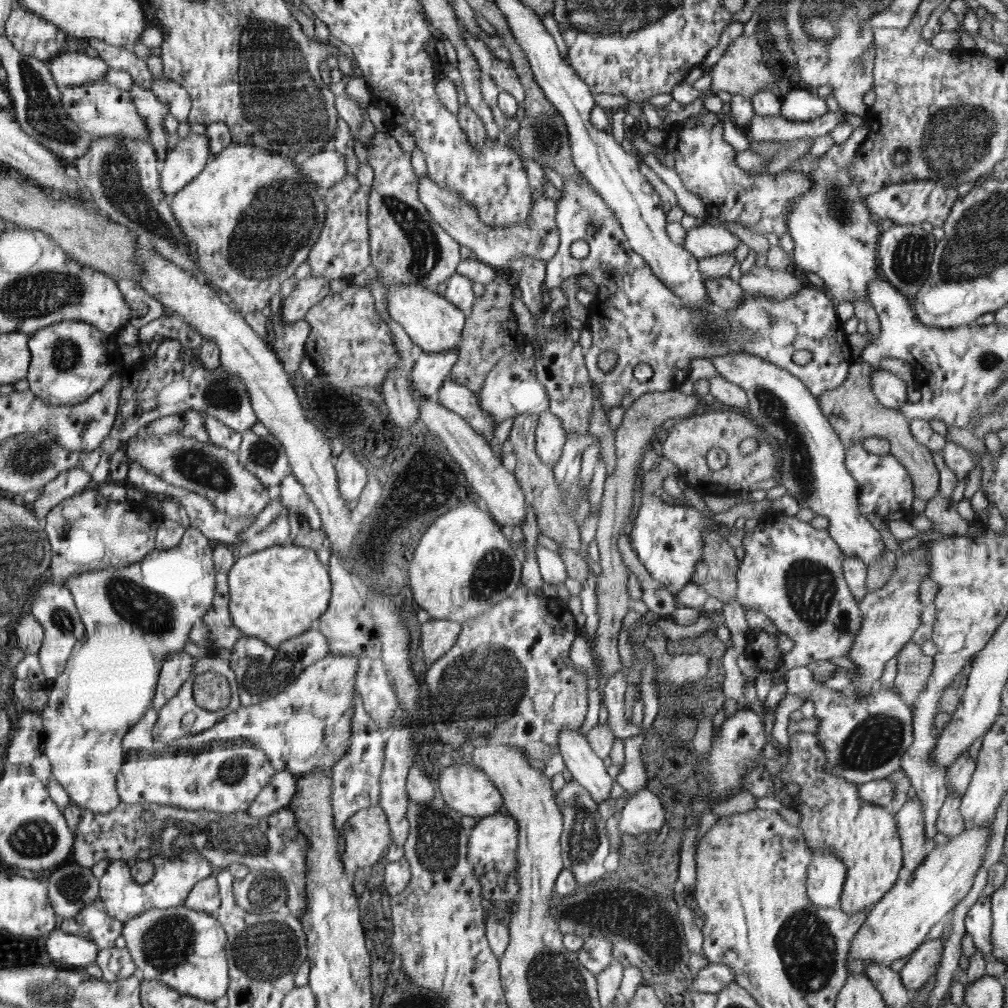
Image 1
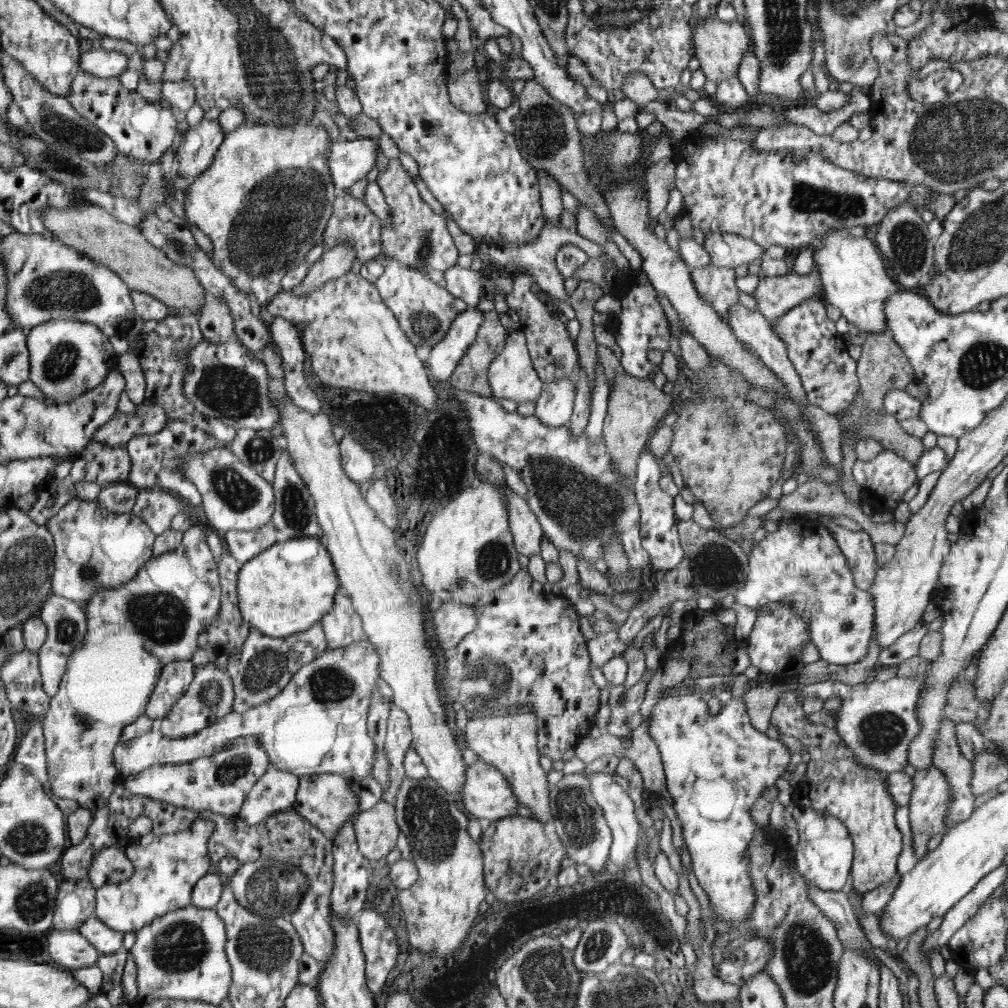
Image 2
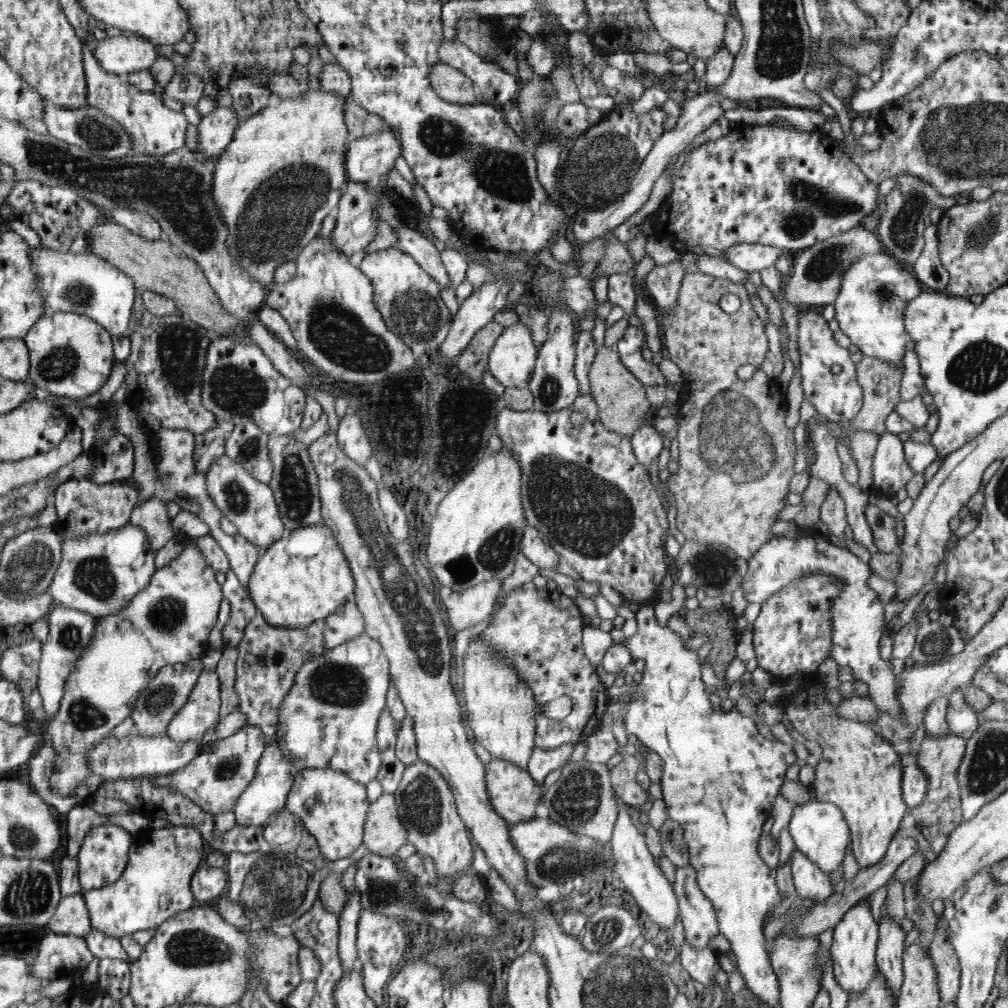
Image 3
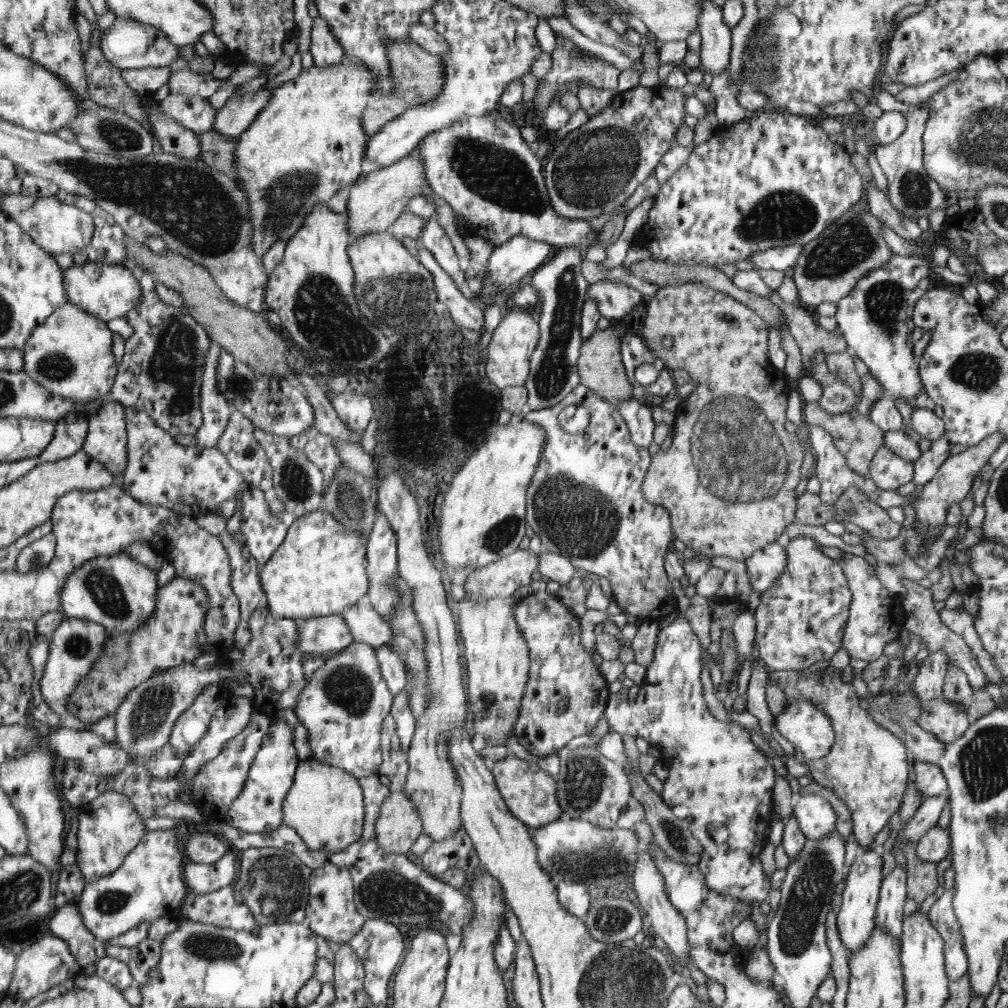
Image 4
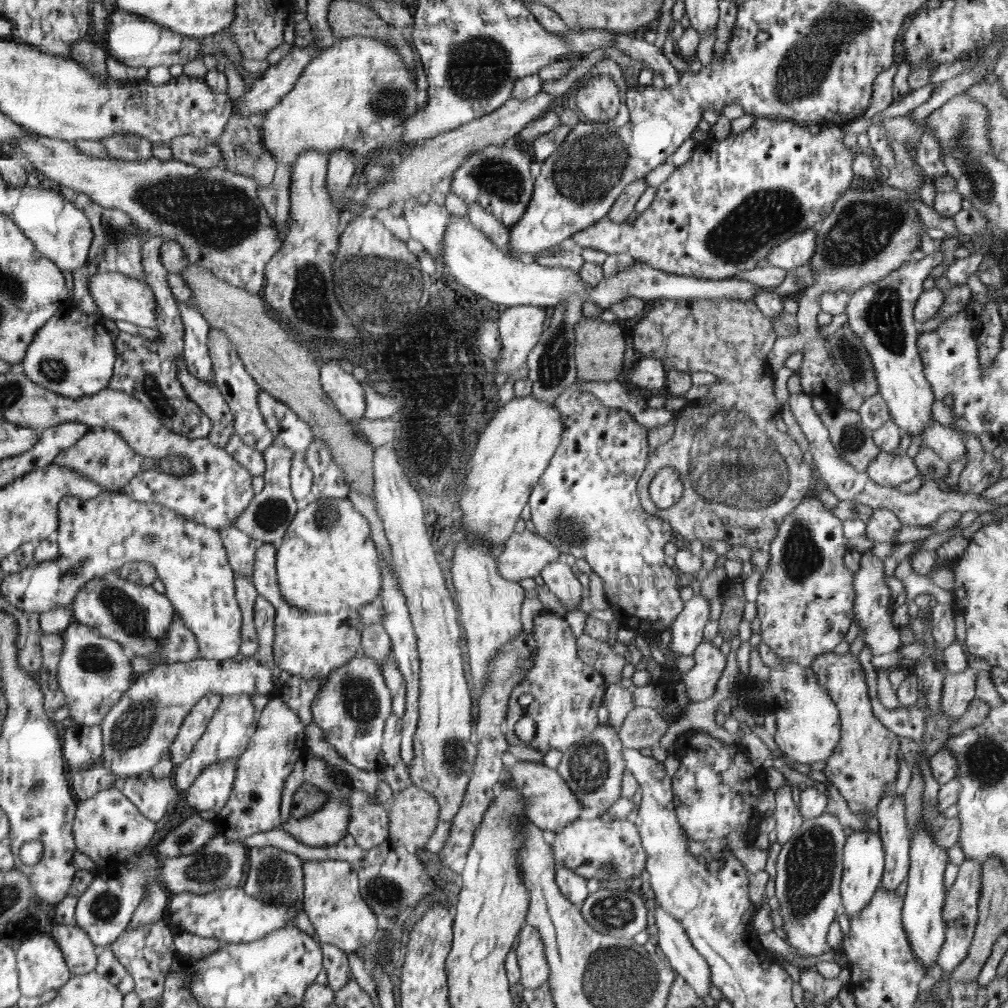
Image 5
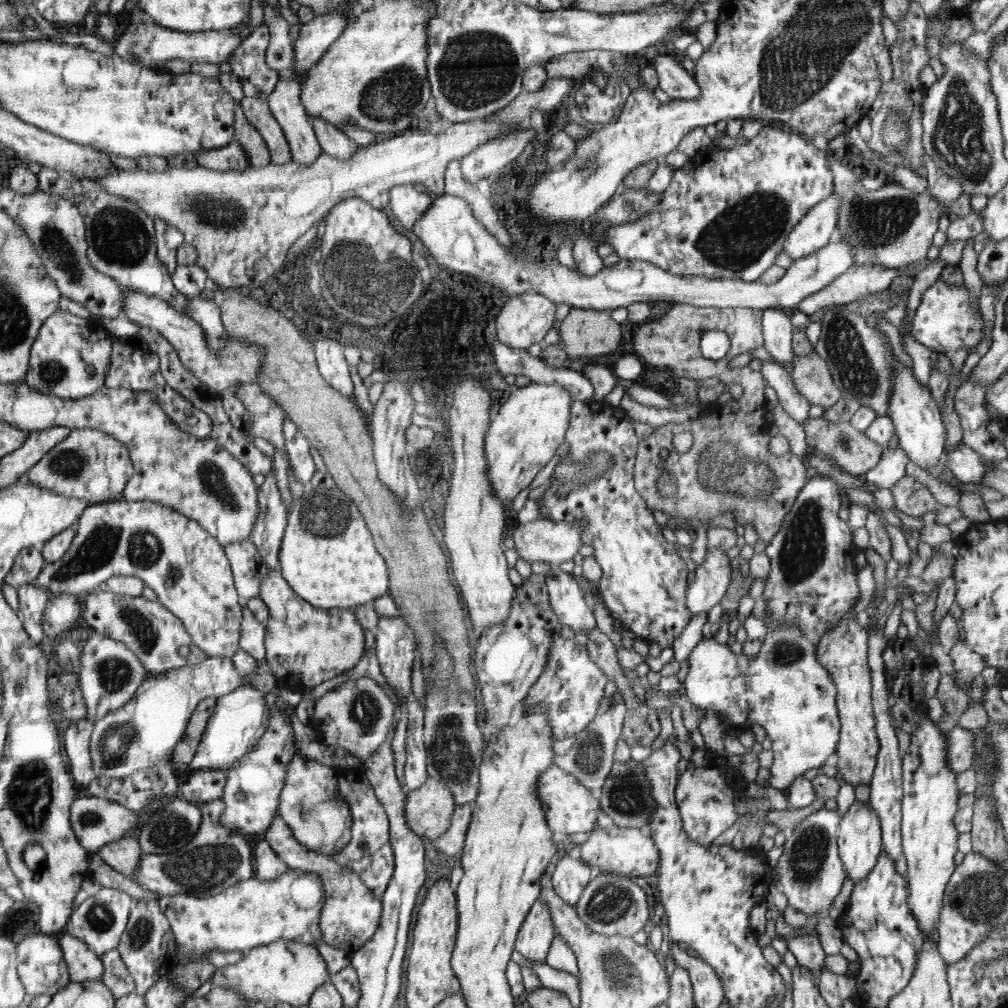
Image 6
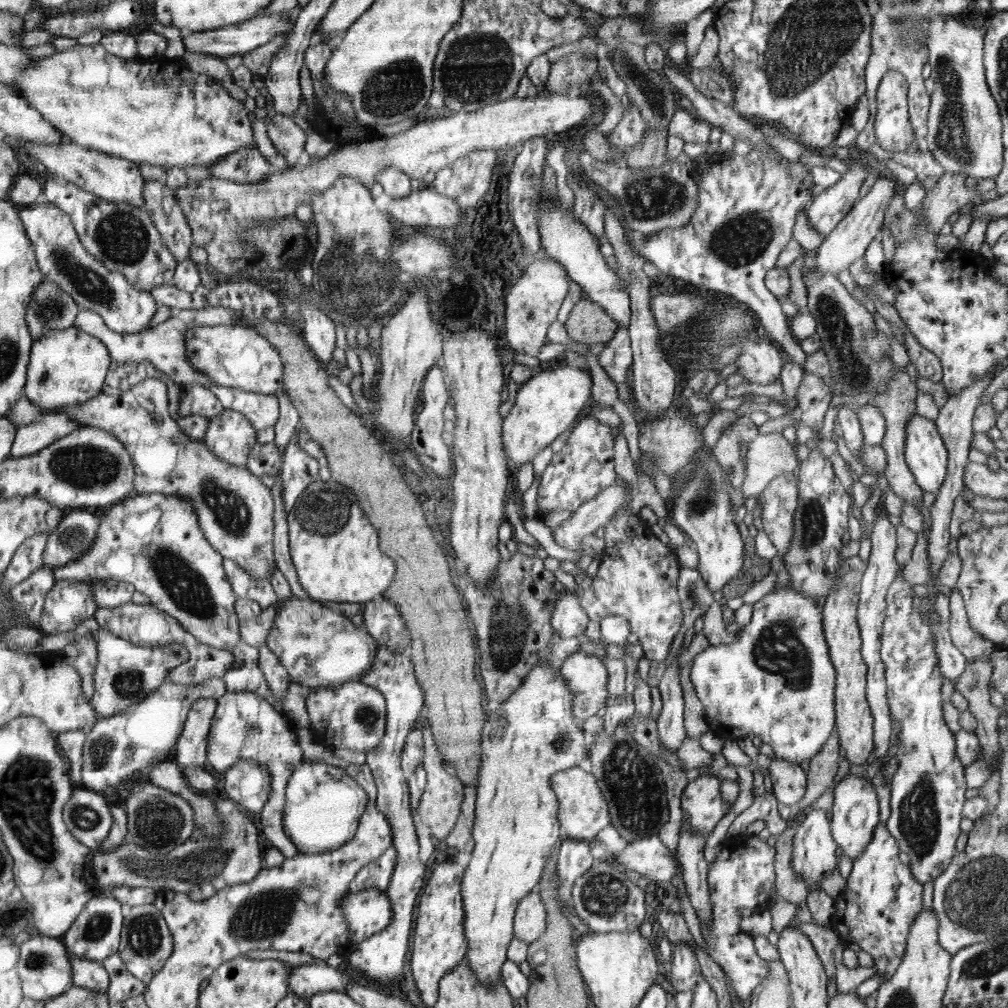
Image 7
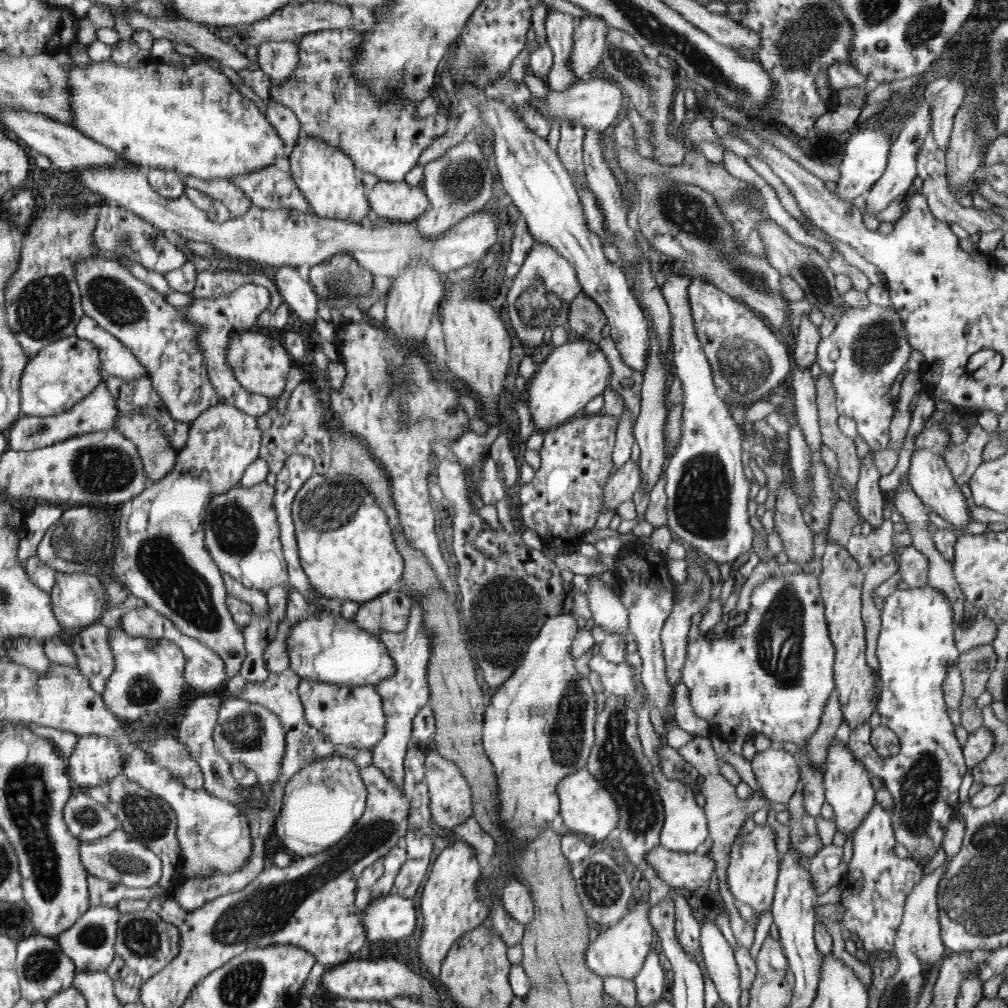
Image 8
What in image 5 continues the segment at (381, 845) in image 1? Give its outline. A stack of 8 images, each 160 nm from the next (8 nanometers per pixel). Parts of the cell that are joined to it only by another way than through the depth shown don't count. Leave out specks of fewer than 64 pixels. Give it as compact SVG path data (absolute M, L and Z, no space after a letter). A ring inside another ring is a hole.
M414 784L395 793L386 808L390 813L389 840L412 850L425 846L440 821L439 801Z

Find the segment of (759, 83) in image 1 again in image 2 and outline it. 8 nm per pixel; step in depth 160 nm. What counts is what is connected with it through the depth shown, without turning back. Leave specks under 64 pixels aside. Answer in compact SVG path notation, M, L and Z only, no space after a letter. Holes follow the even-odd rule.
M717 14L708 19L698 19L698 28L696 28L695 56L701 64L701 71L708 80L714 80L717 84L722 79L737 77L738 65L745 55L746 51L751 51L752 42L749 36L748 28L740 22L723 21Z

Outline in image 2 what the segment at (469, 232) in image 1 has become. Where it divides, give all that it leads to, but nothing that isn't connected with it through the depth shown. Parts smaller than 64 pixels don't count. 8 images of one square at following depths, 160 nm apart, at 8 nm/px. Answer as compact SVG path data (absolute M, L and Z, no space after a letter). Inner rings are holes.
M544 222L543 230L534 240L529 240L526 244L512 244L511 242L495 242L492 240L485 240L485 238L474 238L476 248L481 250L484 259L490 262L496 262L506 266L508 264L523 266L528 270L529 274L535 278L535 283L540 288L549 294L554 296L558 300L568 301L571 296L568 295L566 288L564 287L564 277L558 271L556 267L555 256L559 248L563 244L575 244L583 249L590 251L597 251L599 245L592 241L582 237L577 232L569 231L559 224L553 224L553 222Z

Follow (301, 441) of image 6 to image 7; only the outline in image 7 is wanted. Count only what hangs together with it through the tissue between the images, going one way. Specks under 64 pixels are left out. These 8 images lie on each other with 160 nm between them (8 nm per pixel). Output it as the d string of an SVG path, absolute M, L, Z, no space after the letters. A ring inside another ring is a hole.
M298 434L292 437L286 447L281 466L281 487L283 504L286 511L290 511L307 490L310 483L316 482L320 477L318 462L311 459L310 454L300 448Z

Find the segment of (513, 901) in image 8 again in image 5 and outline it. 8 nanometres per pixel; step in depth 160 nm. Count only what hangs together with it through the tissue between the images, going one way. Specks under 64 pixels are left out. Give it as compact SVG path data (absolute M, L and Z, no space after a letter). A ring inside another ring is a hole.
M525 926L519 936L520 941L515 950L521 972L519 982L528 990L538 990L551 974L544 943L538 930L532 926Z

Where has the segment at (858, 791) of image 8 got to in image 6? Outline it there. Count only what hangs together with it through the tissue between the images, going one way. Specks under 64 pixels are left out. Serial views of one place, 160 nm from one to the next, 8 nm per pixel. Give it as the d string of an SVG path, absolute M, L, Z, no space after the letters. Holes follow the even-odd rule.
M856 799L848 811L841 817L837 830L837 845L839 858L849 879L856 884L870 876L872 868L876 866L883 850L881 841L881 822L877 812L868 803L858 802Z

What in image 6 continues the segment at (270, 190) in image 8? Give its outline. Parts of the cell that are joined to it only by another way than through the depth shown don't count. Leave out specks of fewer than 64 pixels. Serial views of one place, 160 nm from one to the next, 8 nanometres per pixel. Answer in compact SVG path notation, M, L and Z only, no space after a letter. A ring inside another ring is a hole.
M236 141L226 147L195 152L195 159L200 167L227 172L228 170L246 170L249 166L247 152Z

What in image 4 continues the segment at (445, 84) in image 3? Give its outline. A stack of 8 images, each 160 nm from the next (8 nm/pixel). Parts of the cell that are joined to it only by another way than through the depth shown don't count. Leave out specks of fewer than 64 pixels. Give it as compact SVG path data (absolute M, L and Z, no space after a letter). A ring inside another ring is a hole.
M394 40L394 42L388 42L387 52L390 53L392 75L396 81L395 91L393 95L380 100L380 108L368 108L368 112L363 113L363 127L370 137L380 131L381 126L400 116L409 107L434 98L441 91L445 81L440 57L422 50L414 41Z

